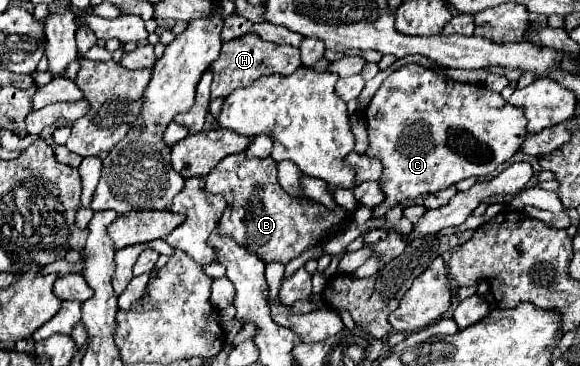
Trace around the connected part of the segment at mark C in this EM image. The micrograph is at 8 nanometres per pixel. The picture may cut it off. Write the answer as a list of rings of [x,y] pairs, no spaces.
[[[407,64],[387,76],[367,108],[367,156],[379,158],[383,162],[383,176],[379,184],[387,196],[385,202],[393,206],[409,198],[445,190],[469,176],[491,174],[499,164],[507,162],[519,150],[527,134],[525,124],[527,120],[523,110],[505,102],[497,92],[477,84],[453,82],[445,76],[437,76],[435,70]]]

